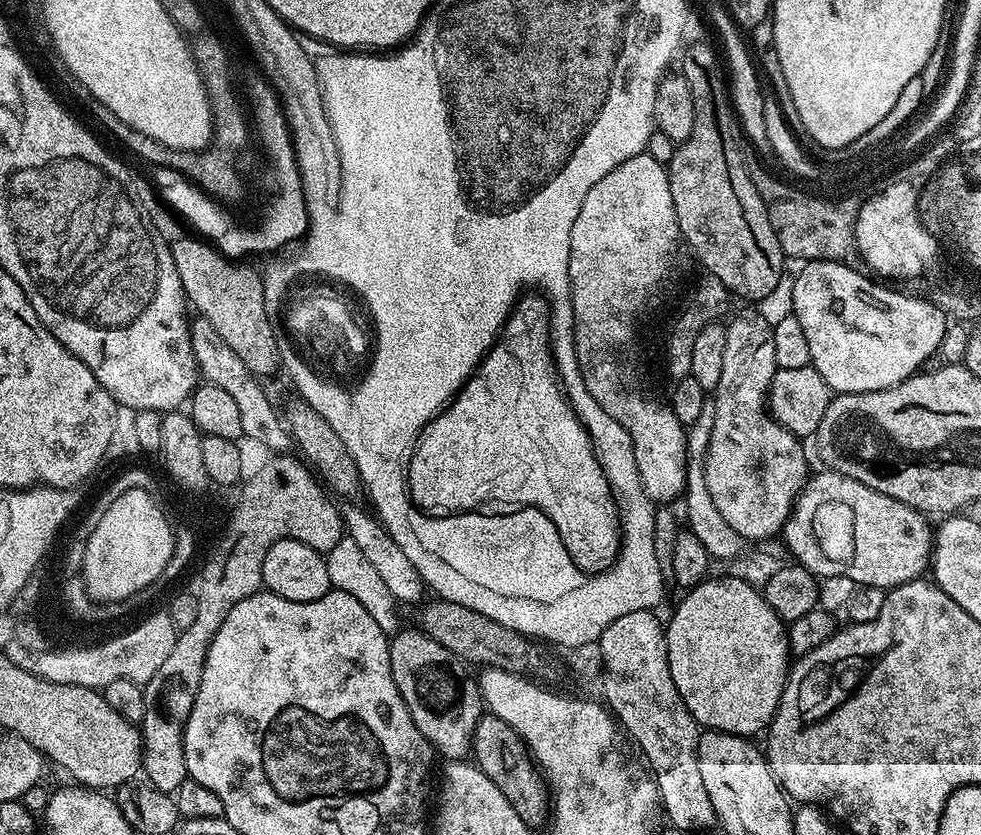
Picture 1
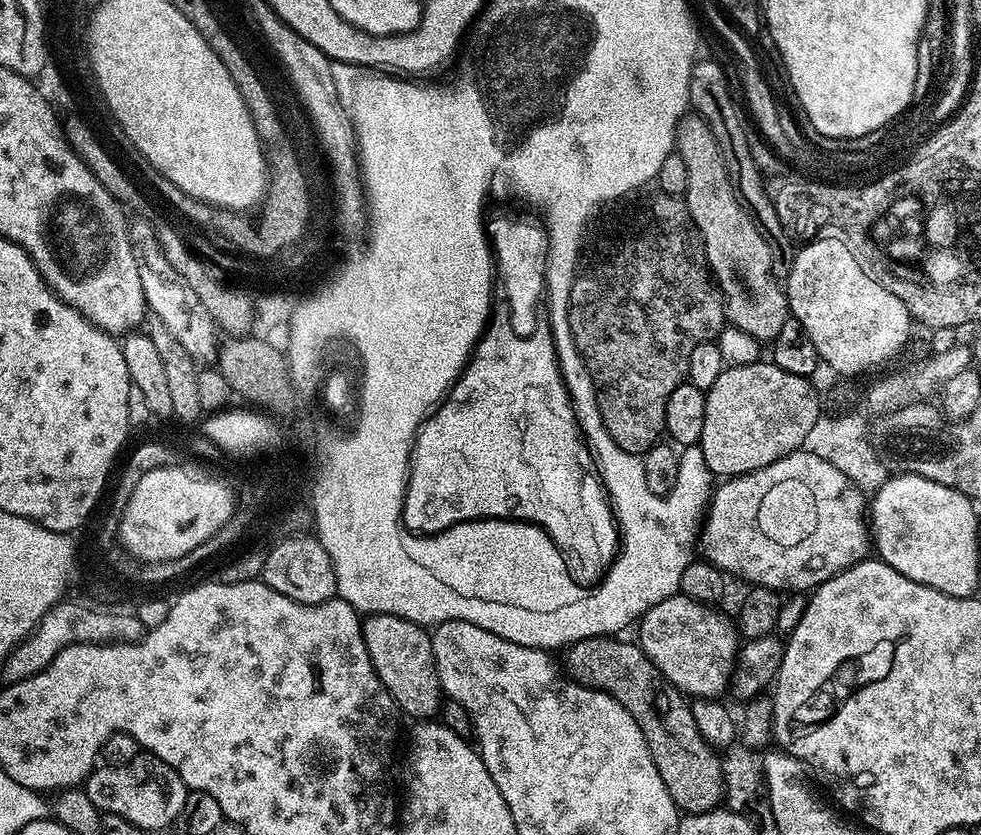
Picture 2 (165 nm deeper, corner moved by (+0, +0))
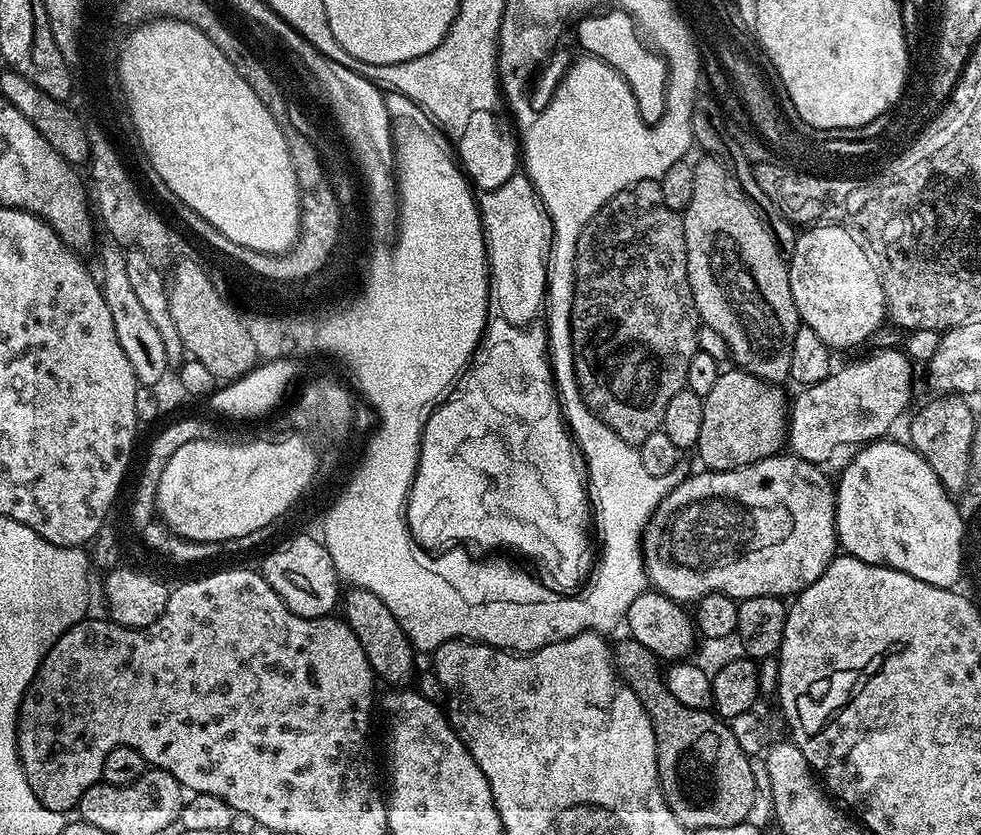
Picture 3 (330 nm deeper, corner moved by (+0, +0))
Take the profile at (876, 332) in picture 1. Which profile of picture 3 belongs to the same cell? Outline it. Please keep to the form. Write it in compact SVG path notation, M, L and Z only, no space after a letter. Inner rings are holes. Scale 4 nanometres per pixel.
M820 222L805 227L796 237L787 266L790 294L794 294L803 327L814 330L829 348L856 348L879 330L880 323L885 323L882 282L845 225Z

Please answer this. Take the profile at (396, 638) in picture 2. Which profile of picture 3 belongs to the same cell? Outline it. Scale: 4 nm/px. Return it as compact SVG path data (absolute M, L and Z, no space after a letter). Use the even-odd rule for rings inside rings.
M349 587L342 596L342 616L348 621L350 630L354 630L354 638L358 638L373 673L383 683L384 680L386 683L392 684L388 686L408 686L411 685L408 684L411 680L413 683L414 673L417 671L417 653L411 642L408 641L408 636L402 630L402 626L398 626L394 614L390 614L386 602L382 602L382 598L378 598L378 594L365 588Z

